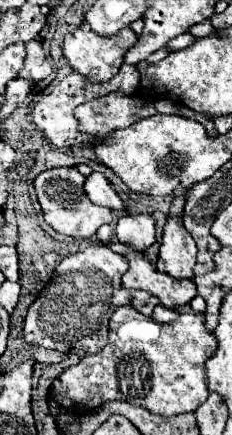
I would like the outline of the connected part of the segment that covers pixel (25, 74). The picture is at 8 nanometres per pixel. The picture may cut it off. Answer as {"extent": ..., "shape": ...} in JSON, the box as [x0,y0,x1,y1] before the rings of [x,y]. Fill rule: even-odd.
{"extent":[19,39,51,83],"shape":[[[33,39],[25,45],[25,51],[27,51],[27,57],[25,57],[25,65],[23,69],[19,71],[19,77],[23,79],[31,79],[33,83],[39,83],[43,81],[47,75],[51,75],[51,65],[45,57],[45,51],[41,47],[41,41],[39,39]]]}

